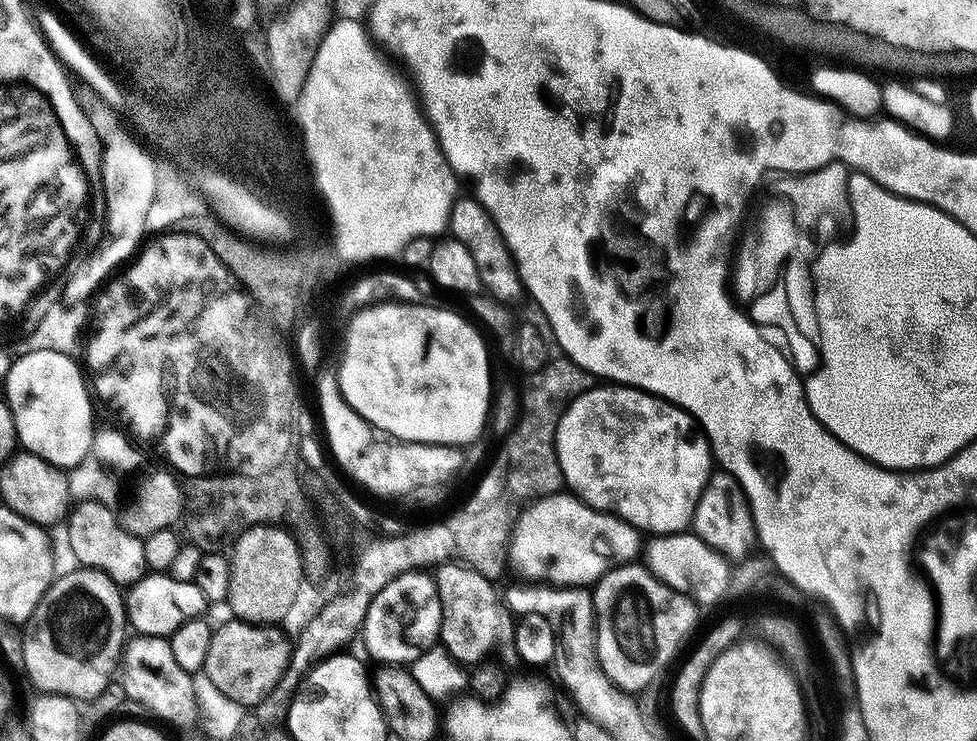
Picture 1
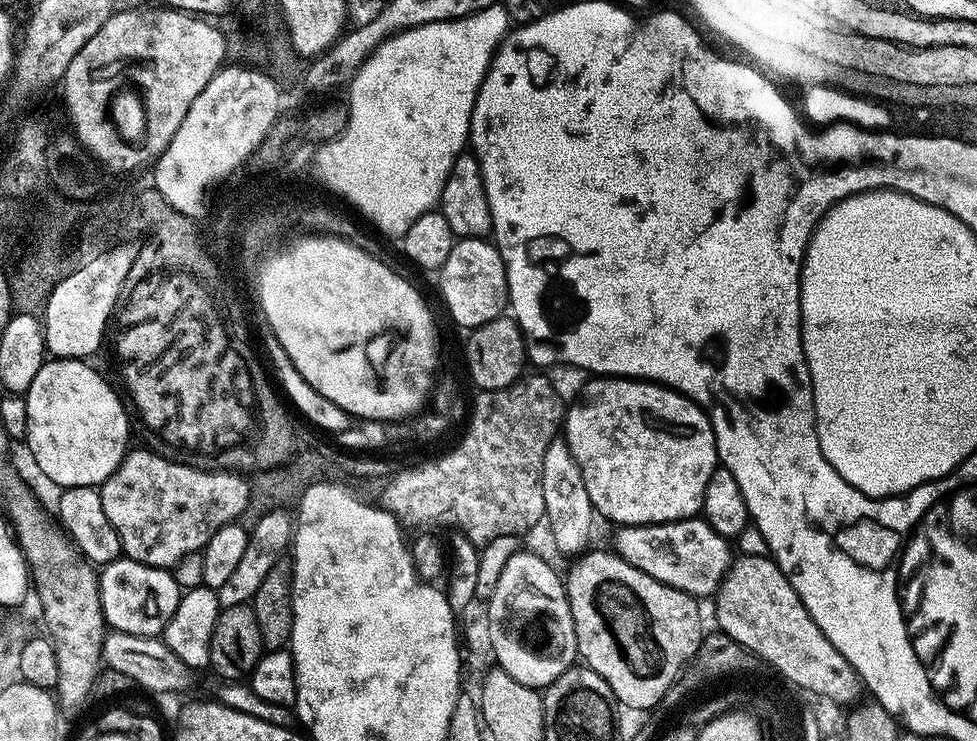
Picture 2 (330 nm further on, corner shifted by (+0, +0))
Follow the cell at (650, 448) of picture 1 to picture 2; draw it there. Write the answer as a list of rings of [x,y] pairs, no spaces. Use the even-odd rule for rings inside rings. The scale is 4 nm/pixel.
[[[597,375],[580,392],[580,401],[567,409],[562,425],[562,437],[569,444],[570,452],[574,454],[574,460],[582,470],[582,478],[586,484],[586,491],[590,496],[590,502],[597,513],[600,512],[608,520],[613,520],[616,526],[630,524],[665,524],[671,520],[687,520],[695,517],[703,509],[704,495],[706,494],[706,482],[710,482],[710,474],[718,466],[716,454],[716,435],[712,429],[712,423],[708,413],[700,405],[696,404],[688,396],[675,392],[673,388],[666,388],[651,380],[638,380],[626,376],[601,376]]]

